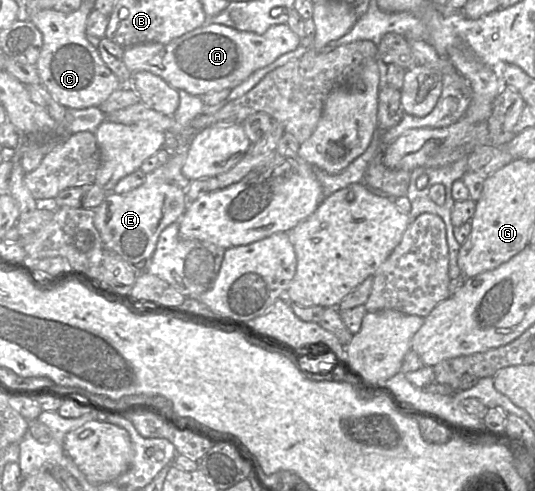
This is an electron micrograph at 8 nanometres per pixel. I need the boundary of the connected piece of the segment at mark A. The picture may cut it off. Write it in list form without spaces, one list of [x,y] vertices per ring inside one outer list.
[[[287,23],[273,25],[262,35],[225,25],[205,24],[165,45],[141,44],[124,48],[123,60],[132,74],[148,71],[160,76],[177,90],[202,97],[210,92],[235,88],[252,73],[294,51],[299,45],[300,37],[293,33]]]

